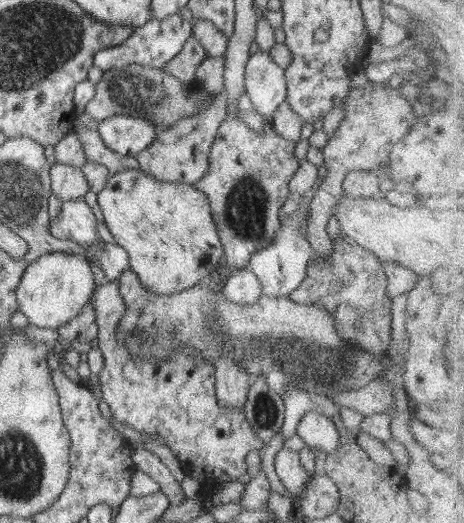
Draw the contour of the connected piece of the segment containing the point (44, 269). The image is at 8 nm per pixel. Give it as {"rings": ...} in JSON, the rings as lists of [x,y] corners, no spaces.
{"rings":[[[56,252],[28,263],[16,288],[18,310],[36,327],[63,330],[86,306],[96,289],[94,274],[82,252]]]}

